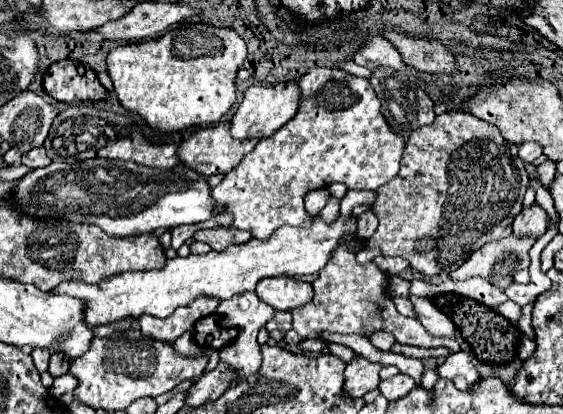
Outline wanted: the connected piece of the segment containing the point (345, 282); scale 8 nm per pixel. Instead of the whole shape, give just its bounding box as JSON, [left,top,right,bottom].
[292,249,460,353]

